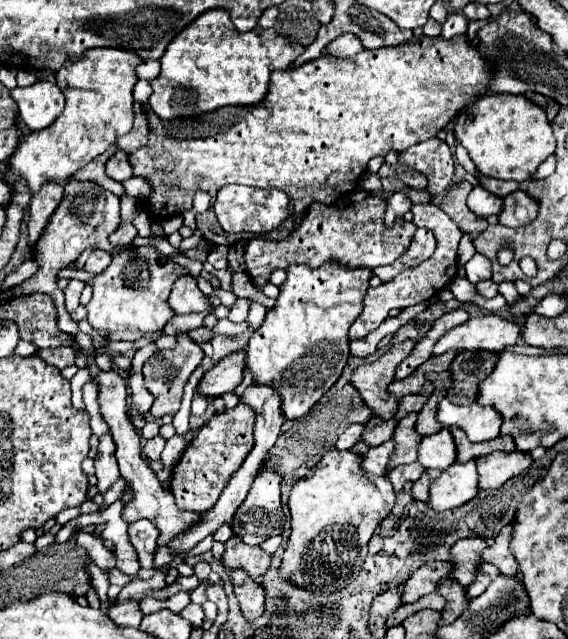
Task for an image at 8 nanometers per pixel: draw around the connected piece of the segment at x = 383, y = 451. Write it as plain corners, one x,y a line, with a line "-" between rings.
388,440
376,448
370,448
364,458
366,462
362,464
364,470
368,470
370,474
376,474
376,476
386,476
388,474
388,460
390,460
390,454
394,452
394,440

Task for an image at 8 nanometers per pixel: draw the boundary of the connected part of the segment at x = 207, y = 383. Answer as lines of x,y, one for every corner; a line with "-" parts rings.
232,352
224,356
212,370
204,374
200,380
200,390
206,396
222,396
226,392
234,392
234,388
242,382
244,372
244,352

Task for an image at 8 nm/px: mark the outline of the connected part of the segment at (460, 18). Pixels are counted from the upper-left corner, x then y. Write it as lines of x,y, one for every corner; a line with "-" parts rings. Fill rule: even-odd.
450,12
446,16
446,22
442,24
442,36
452,38
456,34
466,34
466,28
468,28
468,20
464,18
464,14

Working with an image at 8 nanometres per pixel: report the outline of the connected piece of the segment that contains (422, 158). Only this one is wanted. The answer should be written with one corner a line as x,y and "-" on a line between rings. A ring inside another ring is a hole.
432,138
420,144
410,146
398,158
400,164
406,164
426,176
430,194
444,194
454,176
454,158
446,142

